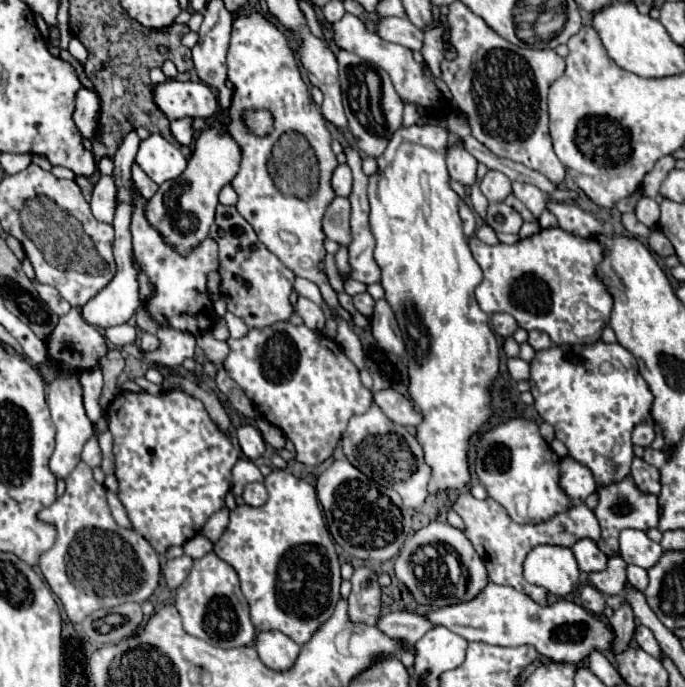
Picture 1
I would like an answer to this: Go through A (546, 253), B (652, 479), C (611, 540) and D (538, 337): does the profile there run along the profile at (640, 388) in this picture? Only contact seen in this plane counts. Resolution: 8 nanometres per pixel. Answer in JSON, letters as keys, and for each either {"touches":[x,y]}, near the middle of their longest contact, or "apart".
{"A":{"touches":[576,344]},"B":{"touches":[630,465]},"C":{"touches":[614,481]},"D":{"touches":[543,349]}}

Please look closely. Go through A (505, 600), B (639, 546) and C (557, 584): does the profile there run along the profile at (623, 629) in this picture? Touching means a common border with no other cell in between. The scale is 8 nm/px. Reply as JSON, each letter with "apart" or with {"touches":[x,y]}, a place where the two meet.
{"A":{"touches":[612,633]},"B":"apart","C":"apart"}

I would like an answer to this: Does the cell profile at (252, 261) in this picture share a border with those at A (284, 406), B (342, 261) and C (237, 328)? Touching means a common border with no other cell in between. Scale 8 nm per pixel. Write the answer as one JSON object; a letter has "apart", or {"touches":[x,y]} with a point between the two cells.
{"A":{"touches":[269,325]},"B":"apart","C":{"touches":[239,317]}}

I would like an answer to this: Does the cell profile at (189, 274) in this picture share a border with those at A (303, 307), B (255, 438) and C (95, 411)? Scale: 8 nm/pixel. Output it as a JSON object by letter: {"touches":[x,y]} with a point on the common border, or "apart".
{"A":"apart","B":"apart","C":"apart"}

